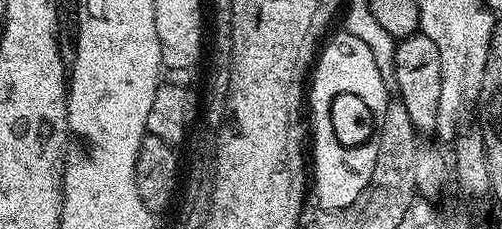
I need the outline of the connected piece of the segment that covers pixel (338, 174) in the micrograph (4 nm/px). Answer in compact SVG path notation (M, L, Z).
M340 32L328 40L324 50L322 47L318 51L309 78L309 110L311 106L311 130L315 133L315 198L320 211L349 208L349 204L365 192L373 176L373 164L377 164L377 135L389 101L385 79L369 47L357 36Z

